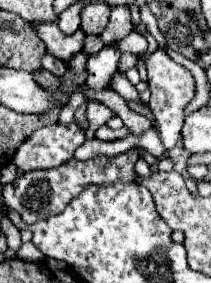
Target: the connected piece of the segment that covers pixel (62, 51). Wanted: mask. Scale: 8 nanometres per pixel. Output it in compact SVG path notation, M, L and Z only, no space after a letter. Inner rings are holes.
M44 23L44 25L36 27L36 33L46 43L46 51L52 57L60 59L64 65L68 65L72 61L72 57L76 53L80 53L80 49L82 49L84 33L80 29L74 35L64 35L56 23Z

